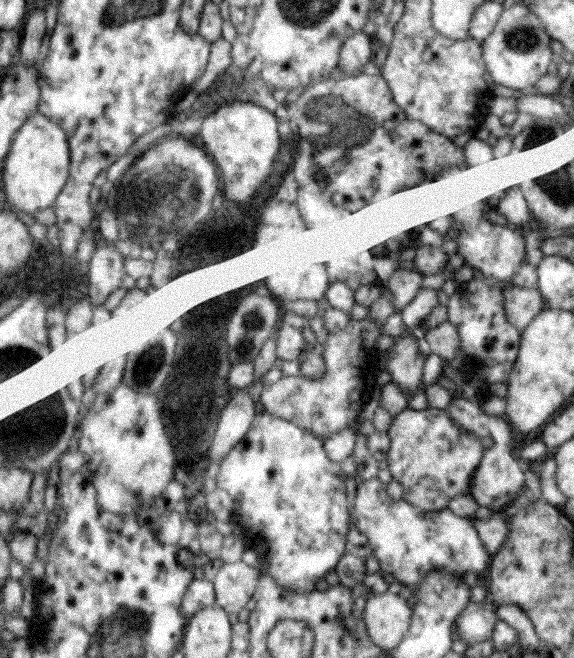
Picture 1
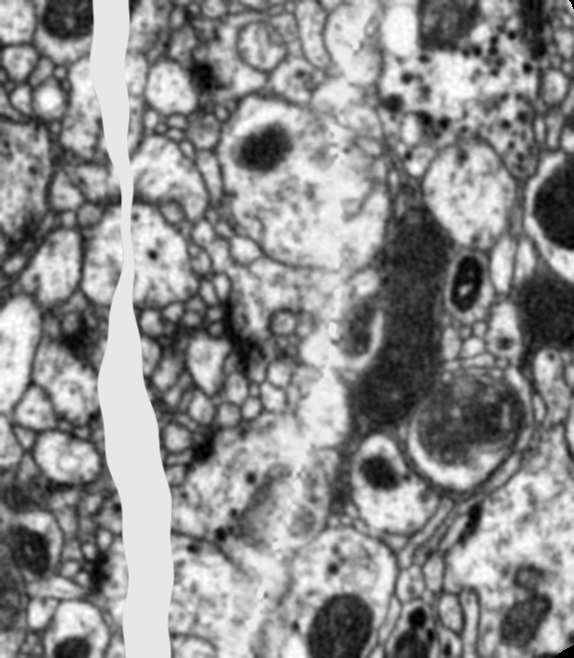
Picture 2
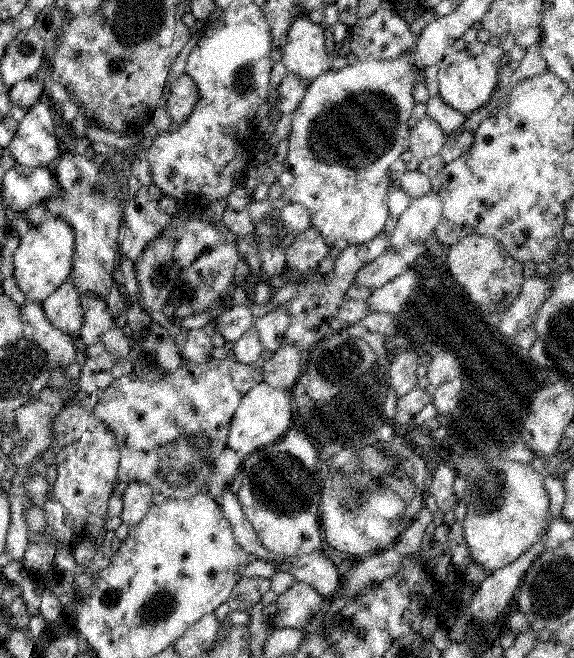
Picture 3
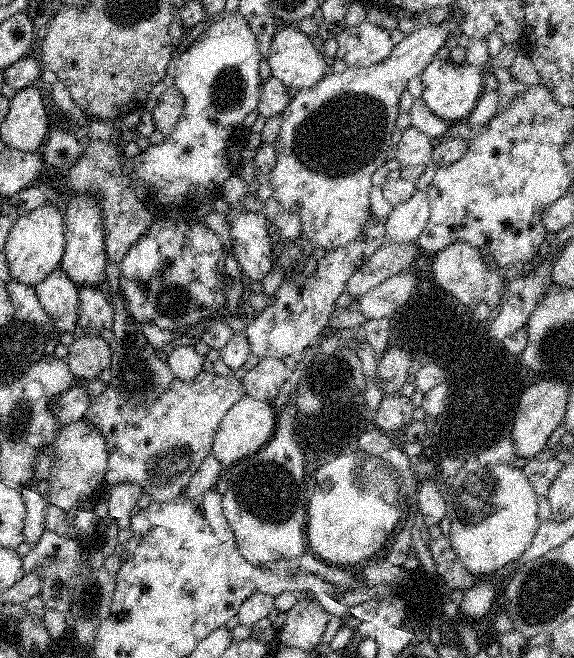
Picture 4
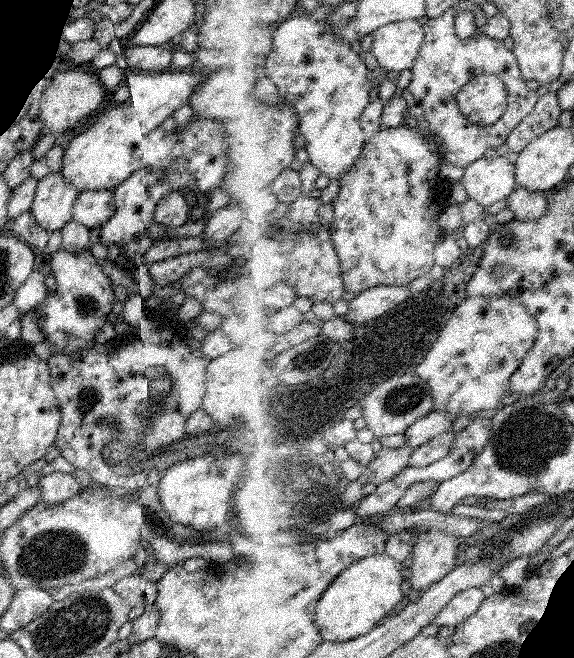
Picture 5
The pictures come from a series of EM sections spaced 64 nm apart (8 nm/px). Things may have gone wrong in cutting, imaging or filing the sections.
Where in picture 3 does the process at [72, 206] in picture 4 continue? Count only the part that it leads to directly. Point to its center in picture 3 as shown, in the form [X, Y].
[94, 211]

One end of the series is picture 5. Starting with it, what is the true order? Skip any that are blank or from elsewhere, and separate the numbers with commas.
5, 1, 2, 3, 4

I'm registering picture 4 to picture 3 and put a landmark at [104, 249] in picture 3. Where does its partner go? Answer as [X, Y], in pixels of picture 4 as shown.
[96, 231]

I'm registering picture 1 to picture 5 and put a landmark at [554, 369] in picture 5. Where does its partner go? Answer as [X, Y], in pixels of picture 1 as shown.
[63, 493]

